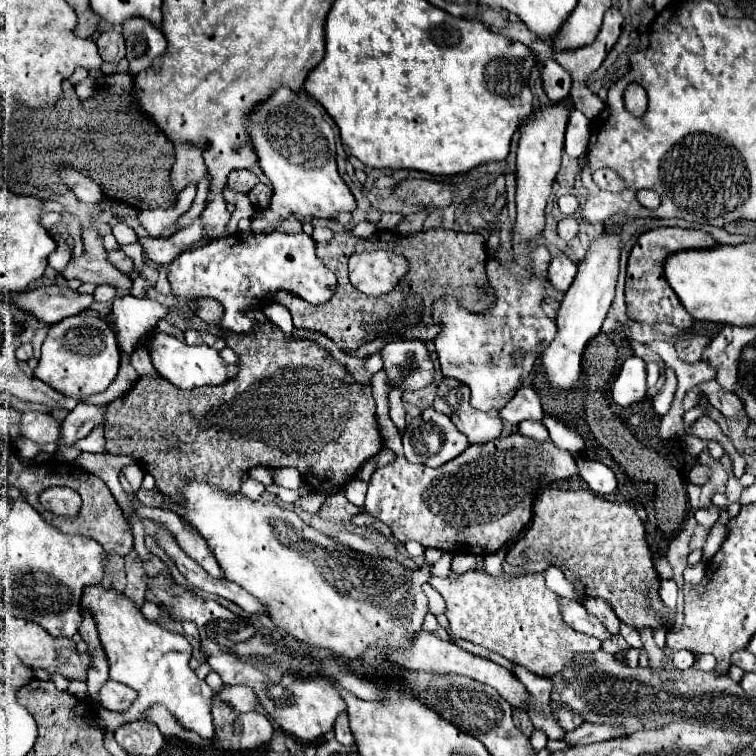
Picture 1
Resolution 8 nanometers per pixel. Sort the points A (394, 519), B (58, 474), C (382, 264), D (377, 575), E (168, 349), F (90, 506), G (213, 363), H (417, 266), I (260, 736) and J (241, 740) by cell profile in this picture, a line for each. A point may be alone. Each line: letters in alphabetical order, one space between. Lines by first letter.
A
B F
C
D
E G
H
I J

